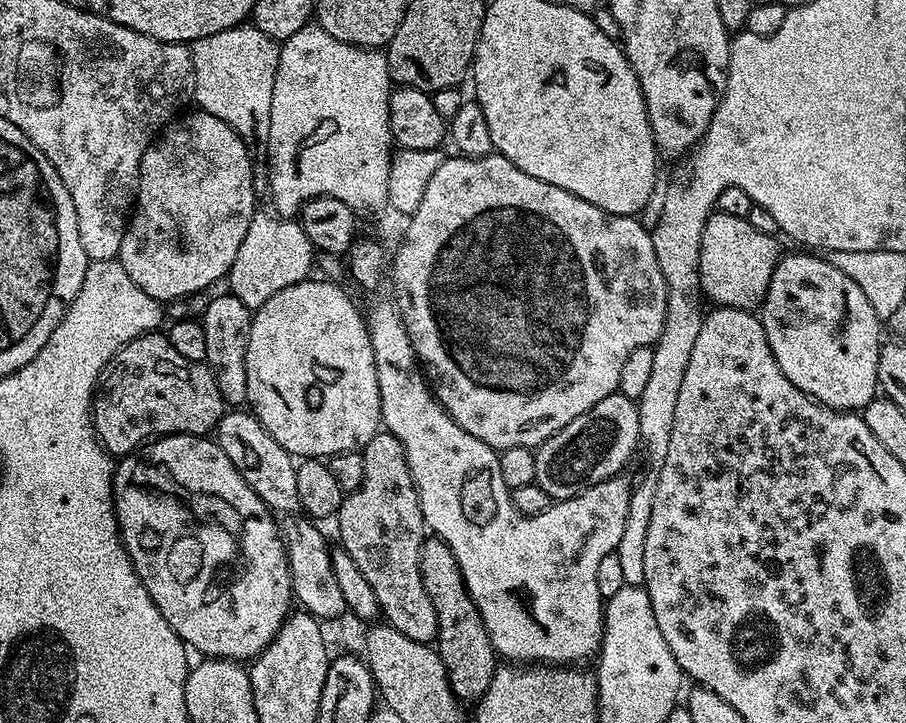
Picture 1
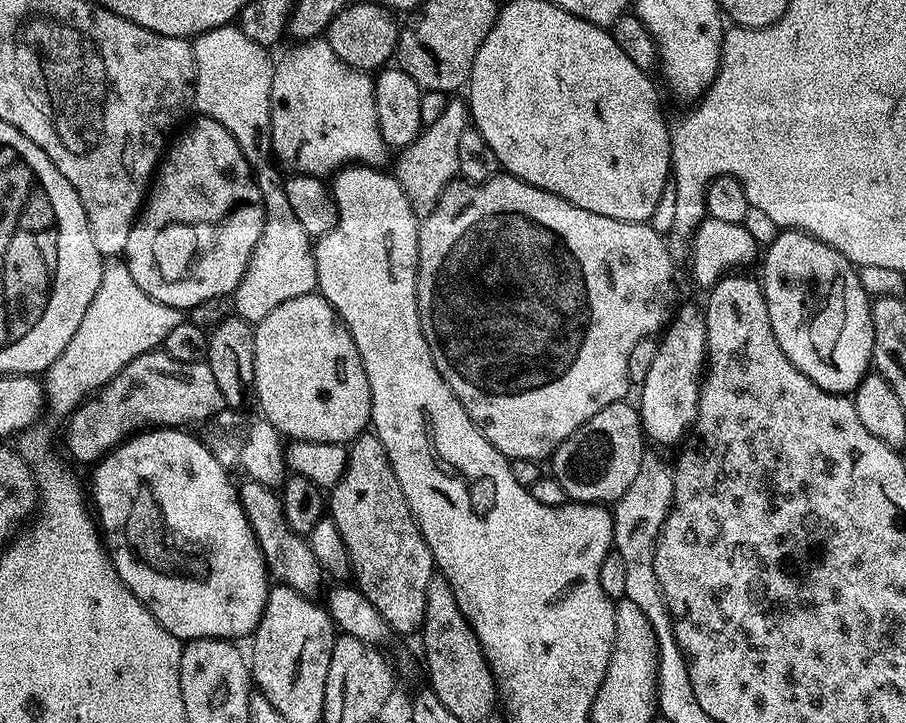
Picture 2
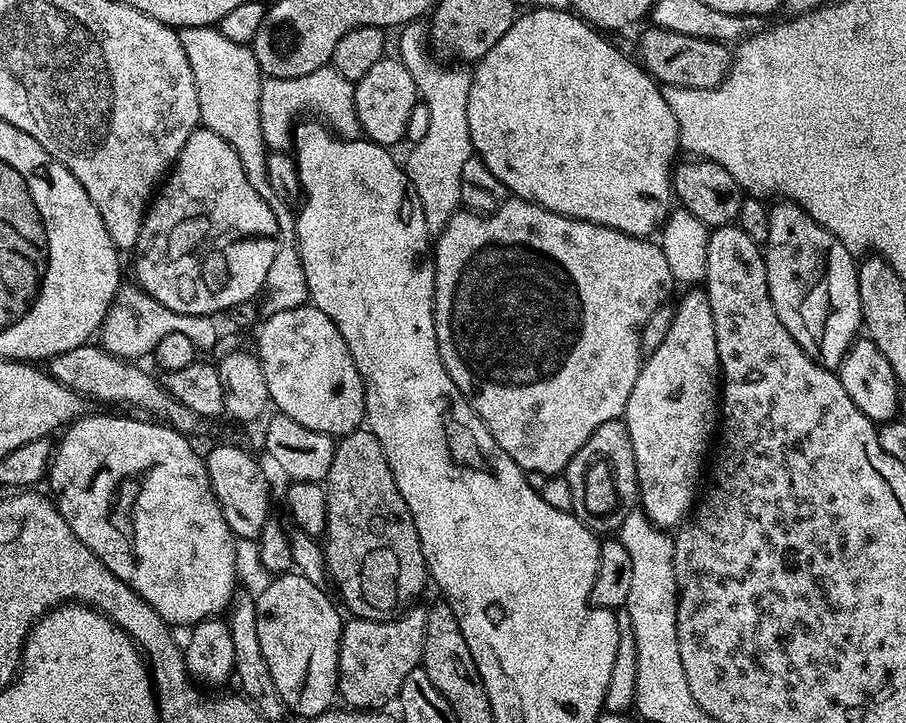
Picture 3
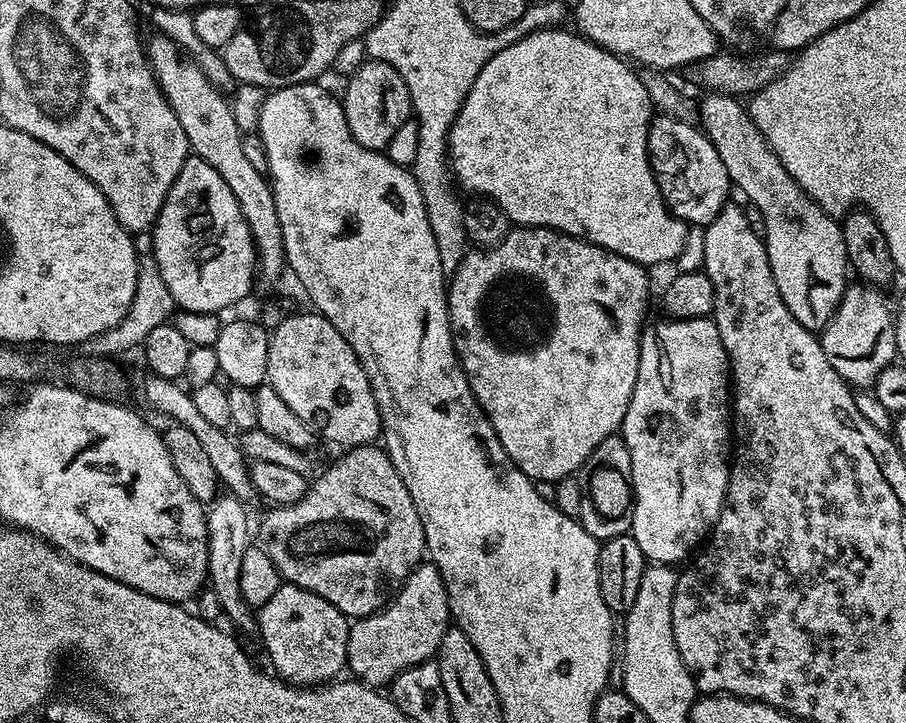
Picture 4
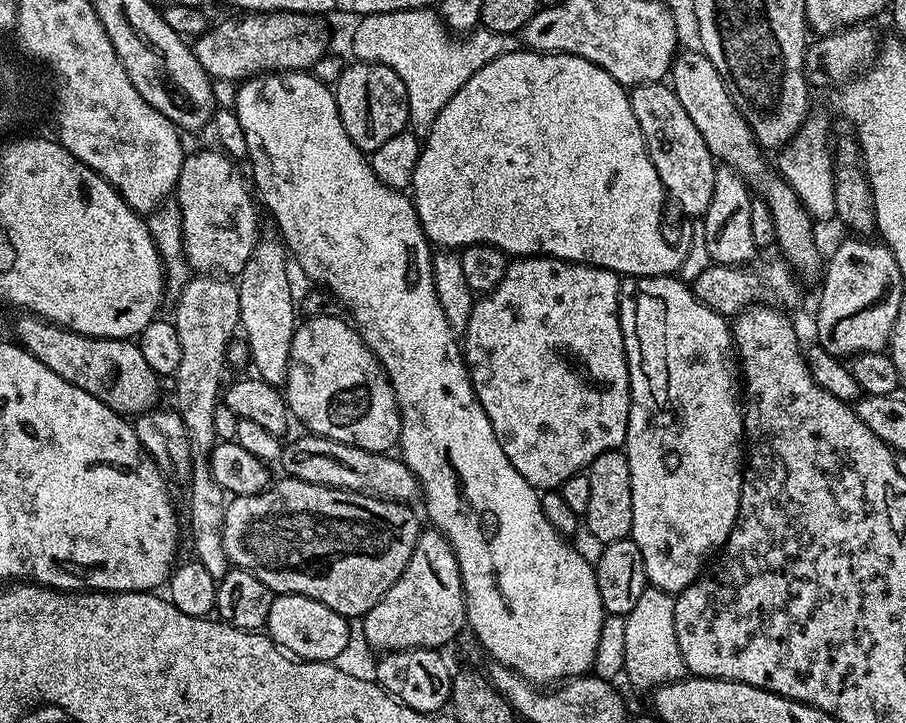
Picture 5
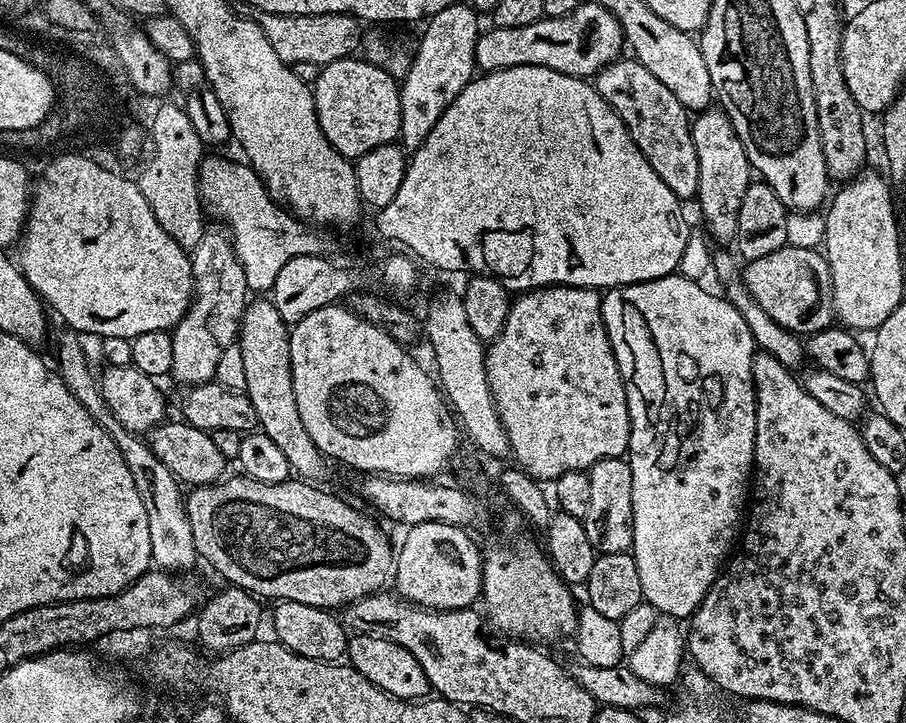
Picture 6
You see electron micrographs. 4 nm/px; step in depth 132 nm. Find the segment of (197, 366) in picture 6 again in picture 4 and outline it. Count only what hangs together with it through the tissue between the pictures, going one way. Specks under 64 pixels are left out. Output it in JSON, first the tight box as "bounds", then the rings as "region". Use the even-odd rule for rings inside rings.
{"bounds":[207,494,254,628],"region":[[[231,494],[217,495],[207,505],[208,517],[208,574],[207,583],[218,594],[221,613],[232,624],[240,628],[253,627],[254,612],[242,598],[242,585],[238,578],[242,578],[242,554],[250,547],[248,540],[248,512],[249,509],[240,499]]]}

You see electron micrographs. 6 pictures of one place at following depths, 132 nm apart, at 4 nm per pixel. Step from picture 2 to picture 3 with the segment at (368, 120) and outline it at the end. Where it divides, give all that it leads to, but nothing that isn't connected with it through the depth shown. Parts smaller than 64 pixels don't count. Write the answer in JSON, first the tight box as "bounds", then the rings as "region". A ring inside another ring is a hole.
{"bounds":[258,66,361,152],"region":[[[331,66],[302,74],[302,78],[267,77],[260,85],[258,106],[258,114],[262,118],[262,138],[266,146],[274,152],[285,151],[293,143],[294,125],[305,114],[319,118],[345,140],[357,139],[361,131],[354,106],[355,89],[353,81],[342,78],[342,74],[338,74],[338,70]]]}

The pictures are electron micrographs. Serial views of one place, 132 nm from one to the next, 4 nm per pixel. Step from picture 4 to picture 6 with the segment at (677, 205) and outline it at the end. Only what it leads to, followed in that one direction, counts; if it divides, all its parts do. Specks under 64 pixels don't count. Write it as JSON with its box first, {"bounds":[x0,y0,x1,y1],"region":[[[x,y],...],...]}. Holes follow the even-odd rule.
{"bounds":[594,58,698,202],"region":[[[621,58],[613,64],[601,68],[594,77],[594,87],[598,94],[622,118],[630,138],[642,150],[646,162],[654,166],[654,174],[670,186],[670,190],[682,202],[693,199],[698,190],[698,150],[692,137],[692,120],[688,109],[670,94],[646,66],[642,66],[635,58]]]}

